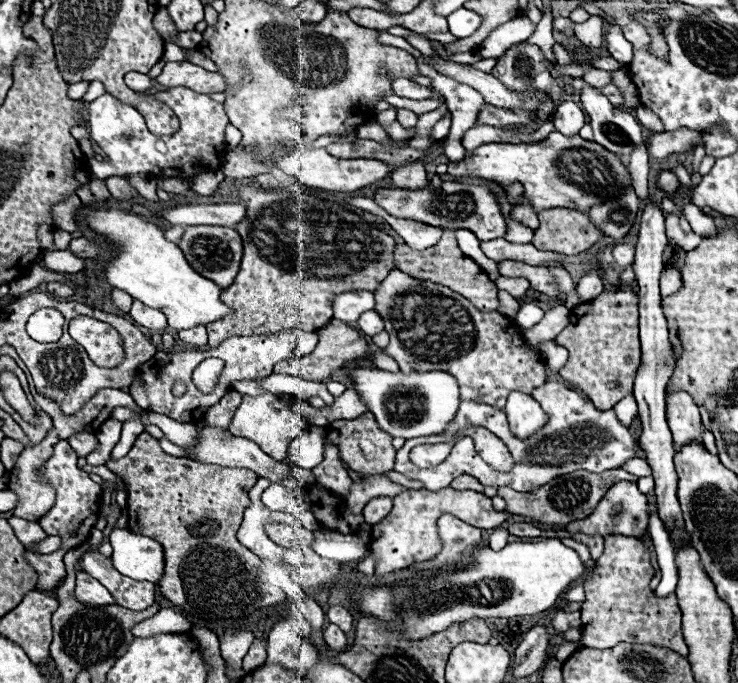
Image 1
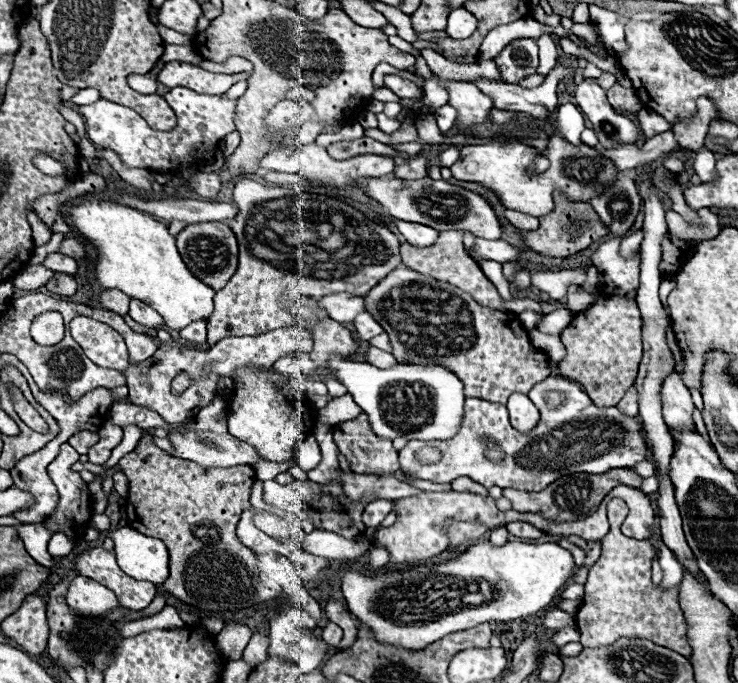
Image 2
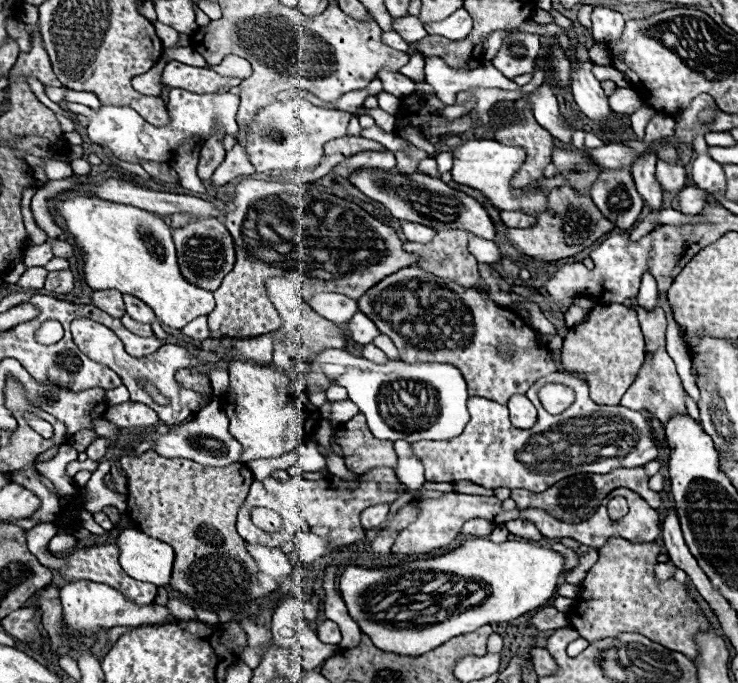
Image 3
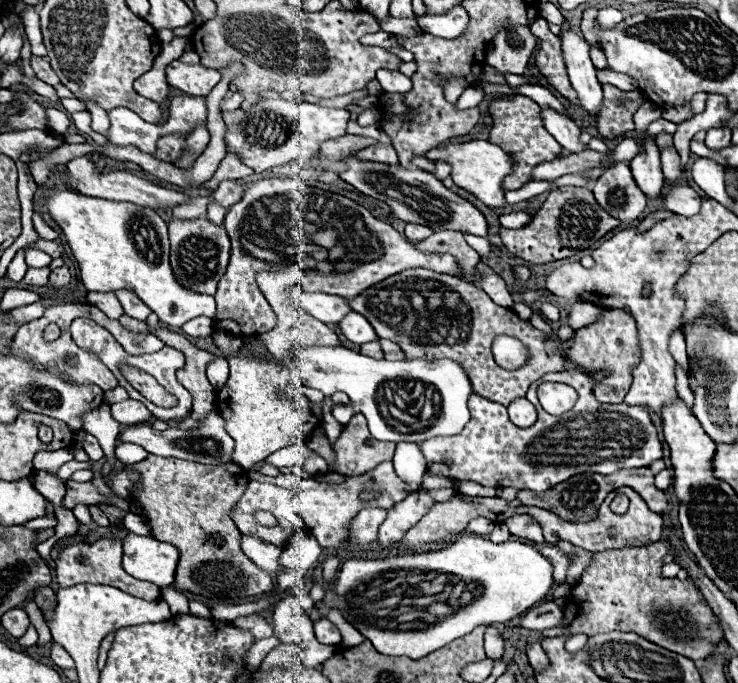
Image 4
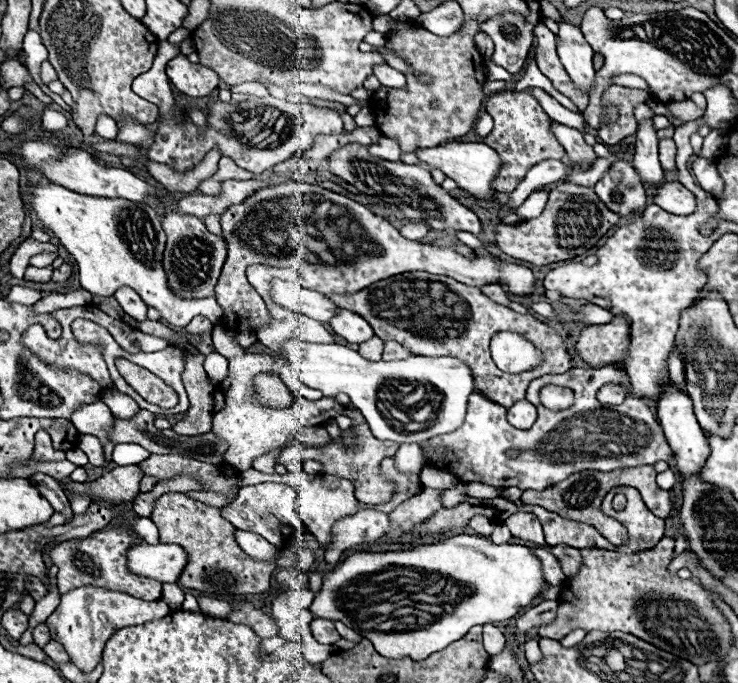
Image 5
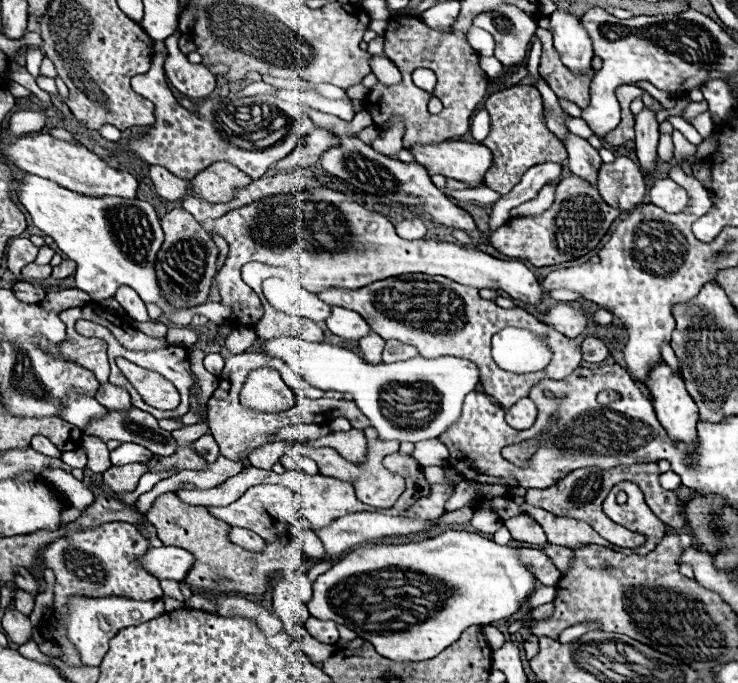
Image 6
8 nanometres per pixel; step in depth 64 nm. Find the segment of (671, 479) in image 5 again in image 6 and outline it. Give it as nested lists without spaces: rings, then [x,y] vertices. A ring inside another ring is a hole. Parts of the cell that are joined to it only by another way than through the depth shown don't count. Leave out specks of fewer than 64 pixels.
[[[666,472],[660,476],[660,484],[666,488],[666,490],[678,490],[680,488],[680,476],[676,476],[676,472]]]

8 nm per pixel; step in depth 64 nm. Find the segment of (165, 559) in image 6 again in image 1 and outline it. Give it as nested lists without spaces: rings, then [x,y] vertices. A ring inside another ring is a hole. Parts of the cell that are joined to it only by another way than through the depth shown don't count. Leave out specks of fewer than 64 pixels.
[[[114,528],[108,540],[114,548],[114,568],[120,574],[132,580],[148,580],[154,584],[162,578],[164,548],[160,542],[142,534],[134,534],[126,528]]]

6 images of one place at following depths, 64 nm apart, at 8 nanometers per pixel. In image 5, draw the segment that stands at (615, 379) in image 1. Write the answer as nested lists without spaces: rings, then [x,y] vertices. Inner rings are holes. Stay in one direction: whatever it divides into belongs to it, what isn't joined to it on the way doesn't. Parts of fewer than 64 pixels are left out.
[[[614,316],[610,324],[586,326],[576,342],[576,352],[590,366],[614,364],[624,368],[624,352],[630,344],[630,326],[624,318]],[[604,386],[598,390],[598,400],[602,404],[622,404],[626,398],[626,390],[620,386]]]

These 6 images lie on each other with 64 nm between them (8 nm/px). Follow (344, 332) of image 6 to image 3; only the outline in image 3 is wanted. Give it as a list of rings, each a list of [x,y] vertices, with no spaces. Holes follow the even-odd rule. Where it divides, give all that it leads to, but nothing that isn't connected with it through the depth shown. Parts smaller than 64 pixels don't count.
[[[356,312],[356,316],[352,316],[352,320],[348,320],[346,332],[358,344],[370,344],[380,334],[378,328],[374,326],[374,322],[368,320],[368,316],[364,316],[362,312]]]

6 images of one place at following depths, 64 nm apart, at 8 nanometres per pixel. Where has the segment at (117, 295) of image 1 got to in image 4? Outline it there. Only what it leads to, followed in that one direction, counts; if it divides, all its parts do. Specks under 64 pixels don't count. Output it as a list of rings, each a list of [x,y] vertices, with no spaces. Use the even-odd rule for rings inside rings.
[[[90,292],[88,294],[88,302],[96,304],[102,312],[106,312],[110,318],[120,318],[124,312],[122,312],[122,306],[116,298],[114,292],[106,292],[106,294],[100,294],[100,292]]]

